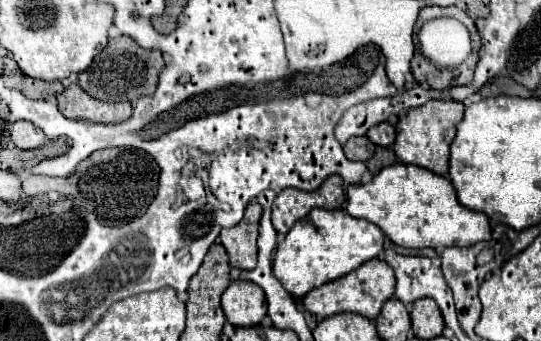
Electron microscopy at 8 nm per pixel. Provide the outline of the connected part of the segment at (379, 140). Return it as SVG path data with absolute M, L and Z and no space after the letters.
M382 122L382 124L378 124L378 126L374 126L374 128L368 130L368 138L370 138L376 146L388 148L388 146L392 146L394 140L396 140L396 130L394 130L392 124Z

